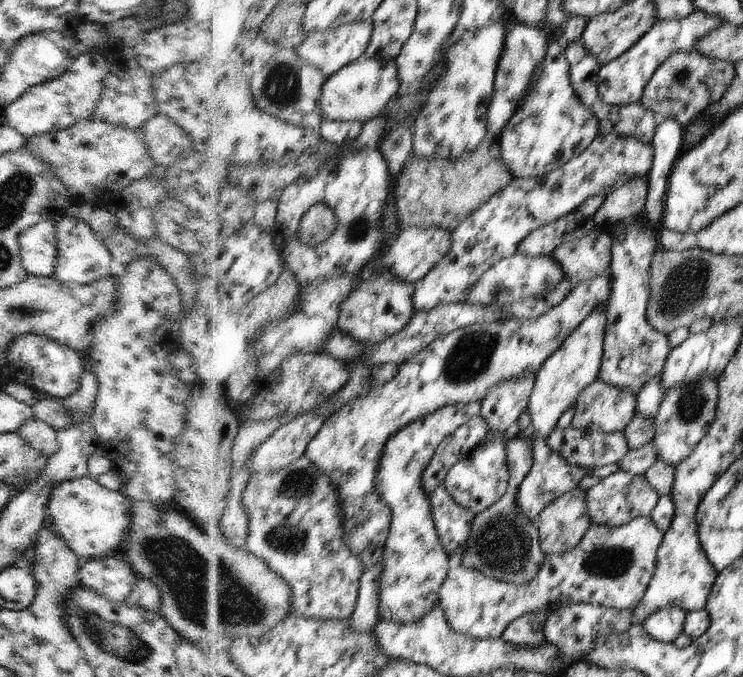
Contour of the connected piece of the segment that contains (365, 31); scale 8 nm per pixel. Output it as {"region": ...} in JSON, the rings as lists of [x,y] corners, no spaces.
{"region":[[[373,20],[358,21],[354,24],[340,26],[336,30],[308,33],[307,39],[304,44],[301,44],[298,51],[306,60],[320,68],[328,78],[332,78],[340,70],[367,54],[374,34],[375,23]]]}

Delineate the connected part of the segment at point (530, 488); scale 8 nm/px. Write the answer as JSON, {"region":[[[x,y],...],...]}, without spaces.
{"region":[[[536,436],[530,437],[532,442],[532,466],[524,480],[518,486],[516,492],[516,504],[518,504],[518,514],[522,512],[524,518],[528,518],[532,524],[536,524],[540,512],[554,500],[558,500],[560,496],[564,496],[566,492],[570,492],[573,488],[578,487],[580,481],[589,472],[587,468],[580,468],[577,464],[570,464],[564,460],[562,456],[552,452],[544,438]]]}

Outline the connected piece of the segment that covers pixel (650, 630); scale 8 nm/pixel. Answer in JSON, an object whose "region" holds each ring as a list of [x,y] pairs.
{"region":[[[664,606],[641,624],[647,634],[660,642],[673,643],[684,630],[687,612],[677,606]]]}

